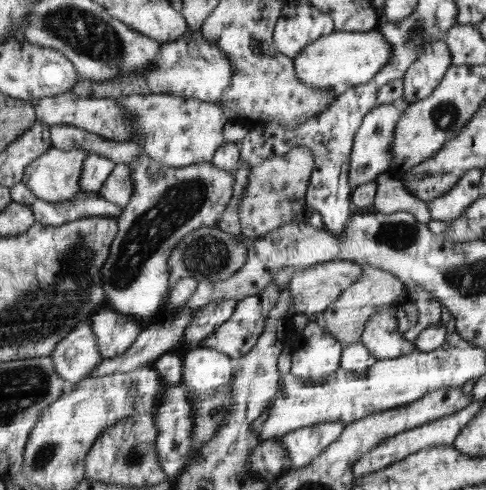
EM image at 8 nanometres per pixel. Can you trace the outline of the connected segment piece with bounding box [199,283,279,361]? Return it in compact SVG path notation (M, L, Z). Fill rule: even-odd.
M270 283L264 290L256 296L249 296L237 302L236 311L230 315L230 318L217 328L210 336L207 336L199 346L217 349L220 352L226 353L233 361L244 356L258 340L262 334L265 325L265 318L268 316L268 311L279 297L279 287L274 283Z

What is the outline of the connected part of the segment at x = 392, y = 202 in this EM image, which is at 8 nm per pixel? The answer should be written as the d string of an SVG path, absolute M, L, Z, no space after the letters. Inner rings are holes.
M385 172L376 178L377 191L373 206L378 213L394 214L394 212L412 213L421 223L431 219L427 201L412 196L403 186L403 181Z

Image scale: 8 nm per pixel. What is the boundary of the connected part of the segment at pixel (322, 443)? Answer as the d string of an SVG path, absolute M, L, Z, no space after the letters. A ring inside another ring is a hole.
M342 423L316 424L276 438L287 451L288 470L296 470L310 464L342 434L346 425Z

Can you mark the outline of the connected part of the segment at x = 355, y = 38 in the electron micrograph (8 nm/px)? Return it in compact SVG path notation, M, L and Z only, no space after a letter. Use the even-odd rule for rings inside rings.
M380 30L368 32L333 32L307 44L293 58L297 79L308 87L329 88L336 84L363 85L389 63L393 48L386 42Z

